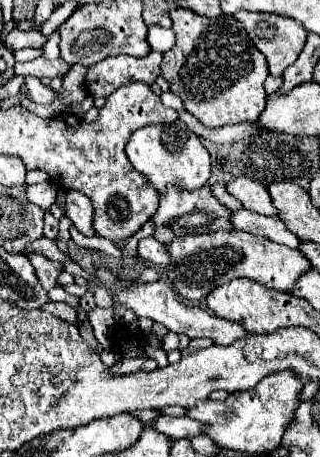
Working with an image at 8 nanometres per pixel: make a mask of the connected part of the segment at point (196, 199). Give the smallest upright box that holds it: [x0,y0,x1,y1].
[152,185,234,243]

